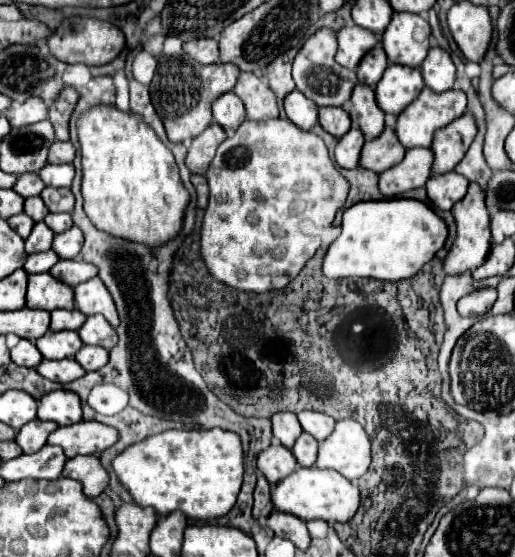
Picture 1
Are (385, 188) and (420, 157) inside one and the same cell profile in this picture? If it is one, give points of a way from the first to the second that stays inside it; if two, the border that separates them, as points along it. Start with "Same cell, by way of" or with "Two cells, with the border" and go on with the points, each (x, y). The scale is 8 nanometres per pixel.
Same cell, by way of (399, 190), (403, 175)

